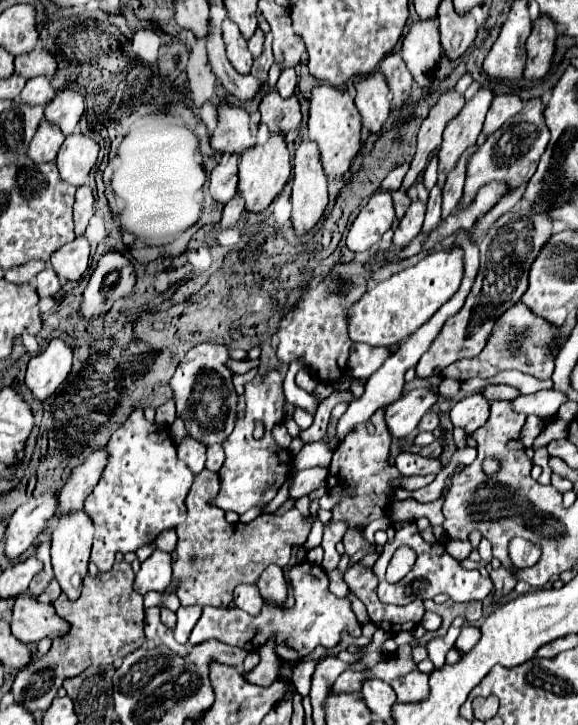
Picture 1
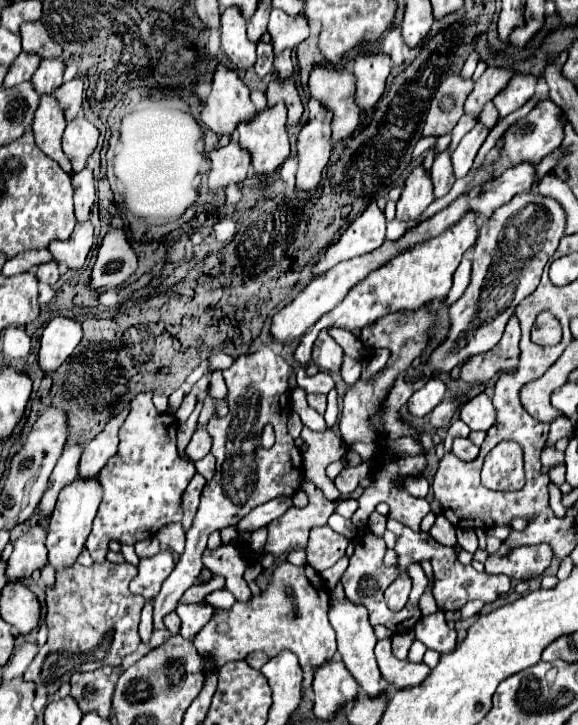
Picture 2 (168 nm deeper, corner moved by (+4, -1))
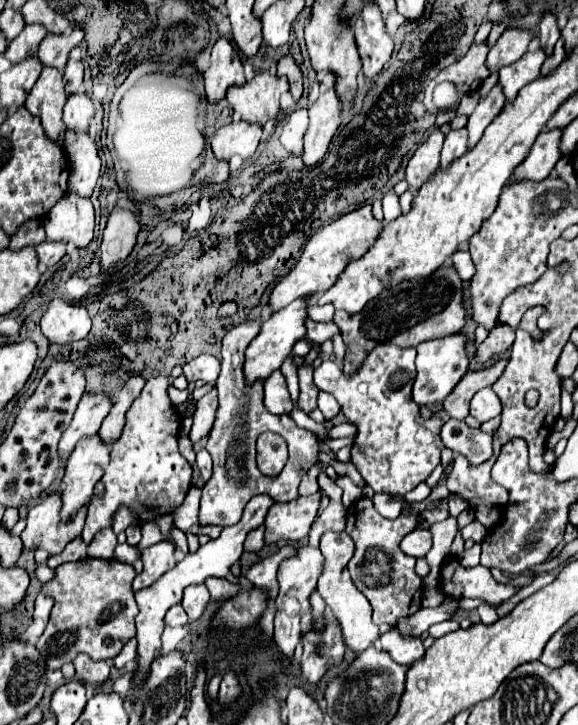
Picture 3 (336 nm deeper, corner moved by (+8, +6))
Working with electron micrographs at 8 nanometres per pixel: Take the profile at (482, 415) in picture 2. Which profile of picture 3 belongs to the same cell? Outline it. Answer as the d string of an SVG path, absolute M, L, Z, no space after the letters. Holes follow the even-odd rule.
M491 387L481 389L475 393L475 397L471 399L471 409L469 413L479 421L485 423L497 415L501 415L501 401L499 397L493 393Z

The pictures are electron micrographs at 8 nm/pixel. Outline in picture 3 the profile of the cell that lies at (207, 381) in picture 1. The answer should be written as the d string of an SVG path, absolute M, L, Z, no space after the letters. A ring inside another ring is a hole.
M197 453L197 467L201 471L201 477L207 481L211 477L211 455L209 453Z

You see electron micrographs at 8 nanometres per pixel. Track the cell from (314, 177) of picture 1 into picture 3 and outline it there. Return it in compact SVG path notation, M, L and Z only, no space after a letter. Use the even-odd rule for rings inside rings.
M325 73L319 83L319 99L309 109L309 125L305 131L303 163L315 165L327 151L337 127L341 125L341 109L335 97L331 73Z

